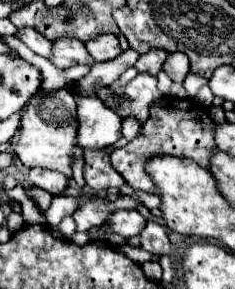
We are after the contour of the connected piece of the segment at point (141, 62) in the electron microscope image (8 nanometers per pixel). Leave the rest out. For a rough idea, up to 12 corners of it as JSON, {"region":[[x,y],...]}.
{"region":[[152,49],[136,61],[140,73],[158,75],[168,53]]}

